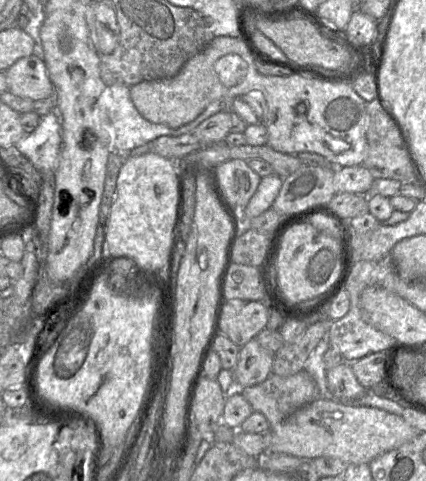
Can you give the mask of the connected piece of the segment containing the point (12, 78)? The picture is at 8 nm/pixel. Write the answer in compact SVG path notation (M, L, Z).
M35 54L16 61L5 72L8 91L33 101L54 97L54 87L44 60Z

